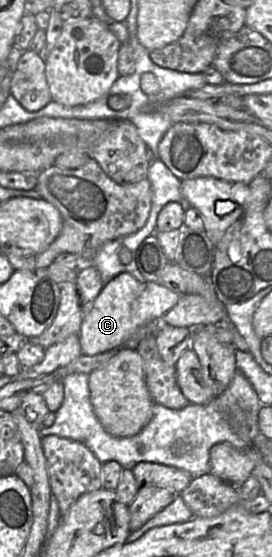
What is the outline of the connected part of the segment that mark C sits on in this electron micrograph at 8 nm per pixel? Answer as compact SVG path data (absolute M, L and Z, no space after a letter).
M123 272L105 284L91 310L83 316L79 332L83 356L96 356L120 346L141 326L161 318L174 307L183 295L157 282L139 282Z

